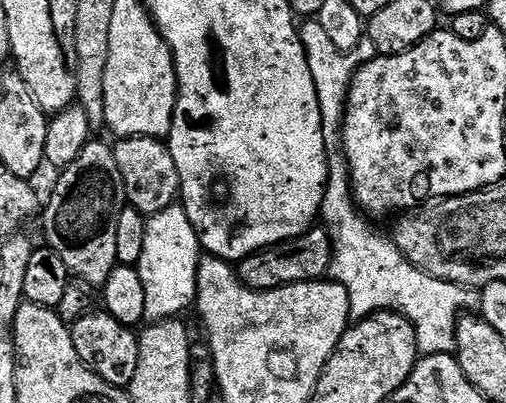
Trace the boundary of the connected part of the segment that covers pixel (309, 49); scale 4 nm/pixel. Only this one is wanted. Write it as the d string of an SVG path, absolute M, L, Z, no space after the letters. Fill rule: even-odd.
M307 20L302 23L299 35L305 48L305 56L309 60L309 72L313 72L313 84L317 88L317 104L321 108L321 120L323 121L323 135L327 145L327 184L323 188L323 203L319 209L321 222L329 228L331 243L333 244L334 256L331 258L329 271L330 281L341 284L349 292L349 308L352 319L367 318L380 310L392 310L394 314L401 314L408 318L417 332L417 344L420 355L425 354L454 354L455 333L457 324L464 312L475 312L481 306L481 294L478 289L461 284L453 284L449 280L437 280L425 272L421 272L413 264L409 264L400 250L395 246L390 237L382 238L373 227L372 223L361 213L355 205L351 193L351 171L347 169L347 160L343 157L341 149L341 135L343 132L343 115L347 105L347 93L351 87L353 76L369 60L377 57L373 48L373 40L366 36L352 50L339 50L333 40L329 40L325 28L321 28L318 20Z

